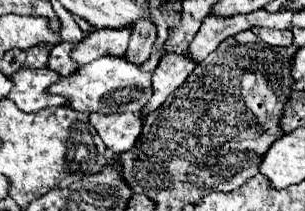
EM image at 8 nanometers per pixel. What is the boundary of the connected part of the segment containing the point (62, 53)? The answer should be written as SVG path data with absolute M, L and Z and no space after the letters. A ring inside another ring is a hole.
M63 41L57 47L53 47L51 55L49 55L49 65L47 67L51 67L53 71L57 71L57 73L61 73L65 77L69 77L71 73L77 73L79 65L71 59L73 47L75 47L75 43L67 43L67 41Z

